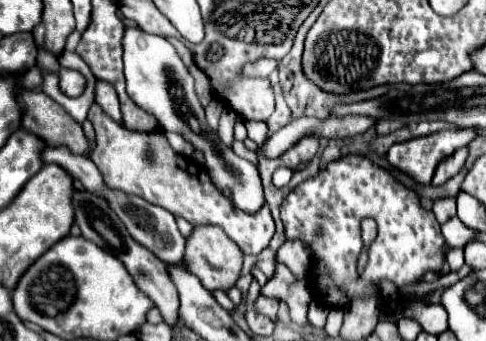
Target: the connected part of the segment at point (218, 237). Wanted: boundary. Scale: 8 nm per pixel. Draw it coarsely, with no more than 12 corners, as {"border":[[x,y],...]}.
{"border":[[218,226],[194,228],[186,268],[212,292],[240,278],[244,252]]}

